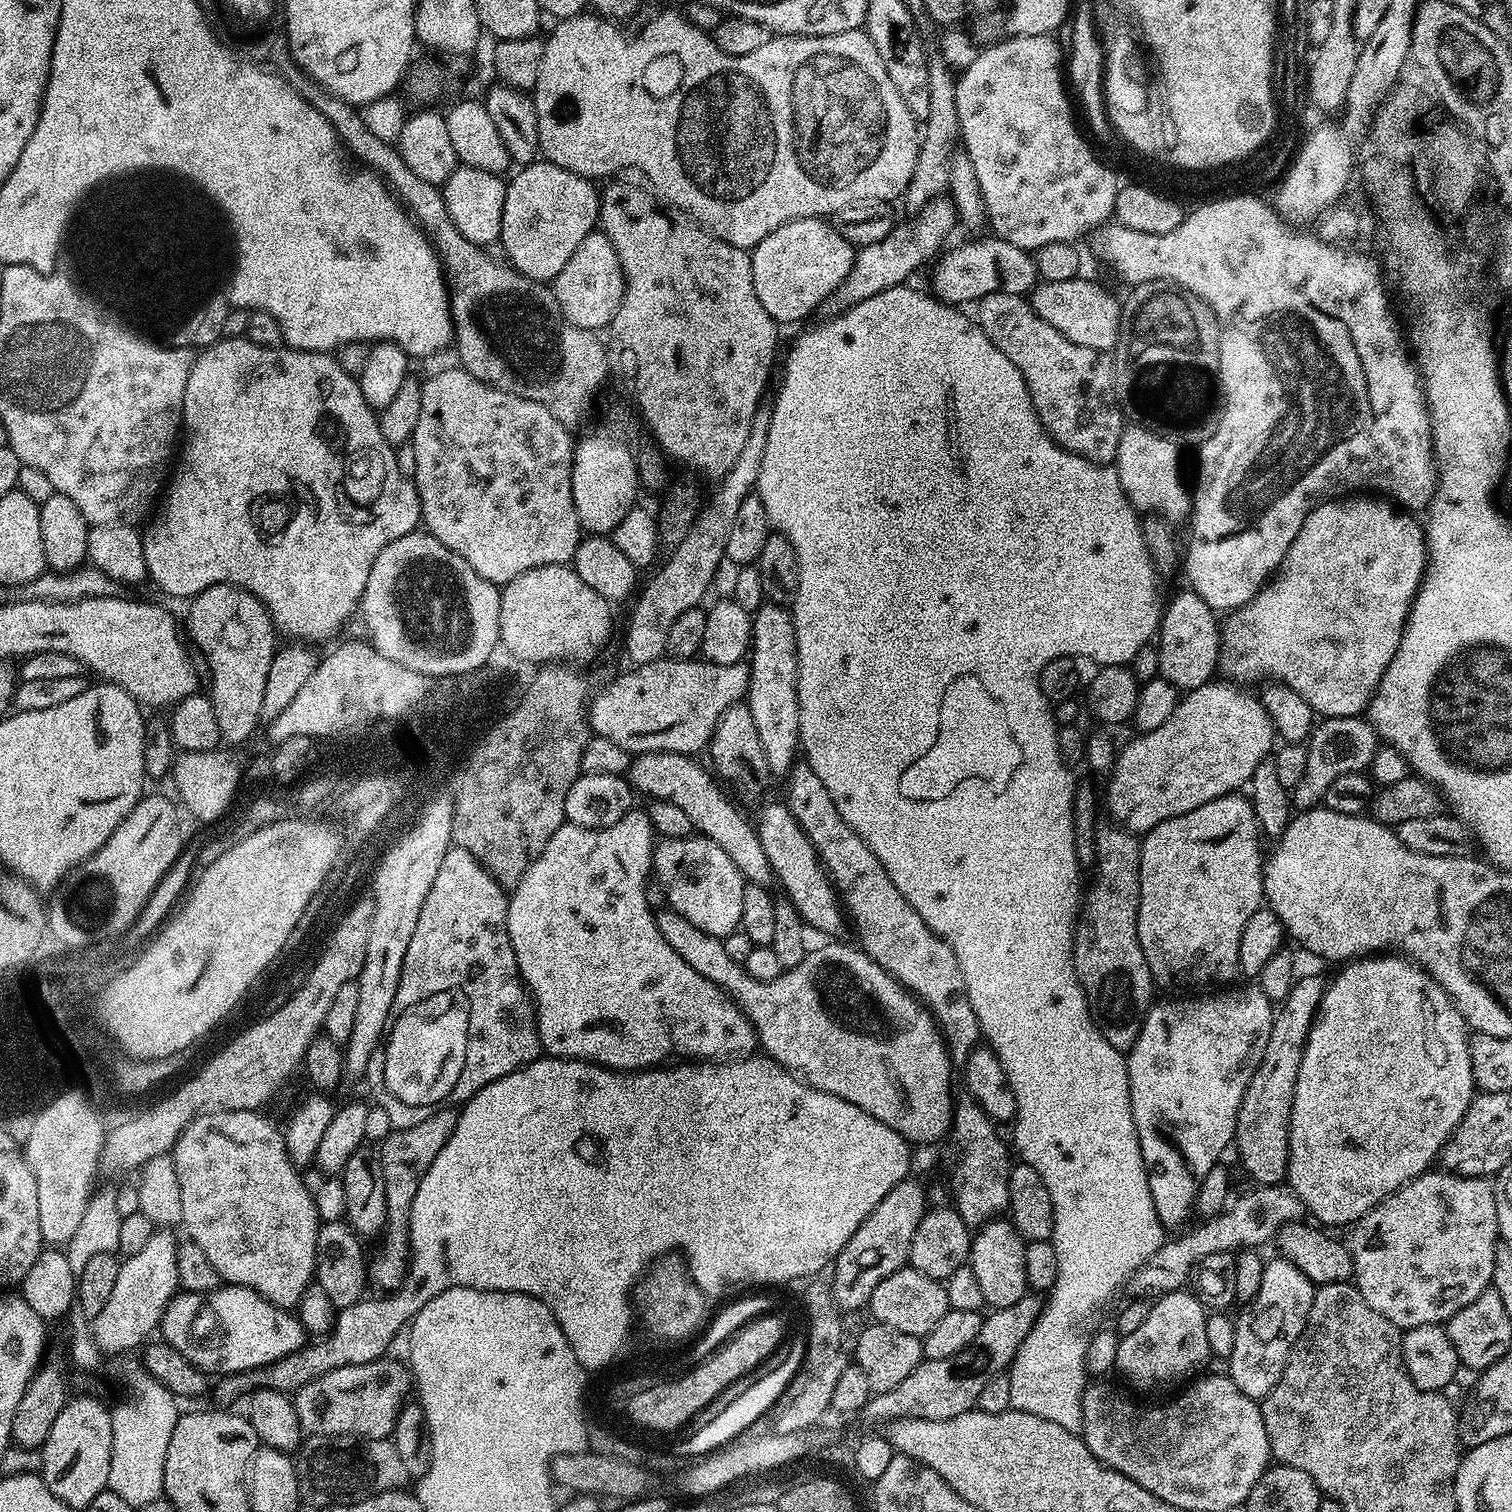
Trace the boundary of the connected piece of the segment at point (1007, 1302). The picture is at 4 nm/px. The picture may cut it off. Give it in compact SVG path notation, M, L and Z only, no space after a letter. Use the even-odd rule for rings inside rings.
M1004 1218L991 1220L989 1224L983 1224L975 1229L972 1237L972 1254L970 1263L974 1275L978 1278L978 1286L982 1289L982 1298L989 1309L1014 1306L1023 1296L1029 1295L1030 1289L1026 1282L1026 1254L1024 1253L1025 1241L1016 1233L1016 1228Z

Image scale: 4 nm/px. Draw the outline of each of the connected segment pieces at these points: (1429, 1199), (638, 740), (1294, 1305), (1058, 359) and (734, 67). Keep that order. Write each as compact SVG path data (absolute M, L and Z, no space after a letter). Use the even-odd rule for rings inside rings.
M1429 1170L1423 1176L1415 1176L1396 1192L1391 1192L1382 1202L1378 1202L1369 1210L1363 1218L1351 1225L1352 1240L1347 1241L1348 1250L1352 1253L1352 1275L1356 1288L1366 1298L1366 1306L1370 1310L1378 1310L1382 1318L1394 1322L1394 1326L1401 1330L1426 1326L1427 1324L1447 1325L1448 1319L1462 1306L1470 1306L1474 1298L1478 1298L1483 1292L1489 1291L1494 1274L1494 1254L1500 1231L1498 1230L1498 1214L1496 1213L1496 1194L1493 1185L1487 1179L1479 1176L1458 1176L1454 1172L1443 1170Z
M661 658L633 667L633 672L624 672L617 680L612 680L604 689L593 695L588 705L588 722L591 731L602 738L610 738L622 750L639 754L641 752L683 752L697 754L709 747L714 726L718 718L732 704L741 703L748 695L749 665L711 664L703 658L677 660Z
M1283 1258L1275 1259L1265 1263L1258 1294L1254 1294L1254 1298L1243 1305L1244 1313L1235 1317L1234 1350L1227 1356L1228 1375L1234 1386L1257 1402L1268 1396L1278 1378L1282 1378L1286 1358L1306 1326L1317 1290L1317 1285L1306 1278L1298 1266Z
M991 292L981 298L977 308L974 316L980 329L1018 366L1034 410L1055 444L1095 464L1111 465L1126 427L1116 403L1113 357L1070 342L1040 317L1025 297Z
M680 10L658 13L641 32L636 32L633 36L619 32L616 29L619 27L613 21L599 14L588 15L556 20L552 33L544 40L538 82L530 95L538 118L540 150L547 163L562 166L562 170L570 170L593 182L599 181L599 176L612 176L623 168L637 168L653 184L651 187L673 204L673 209L687 214L700 227L707 228L718 238L745 250L755 248L758 242L762 242L762 238L791 220L811 216L830 218L838 210L851 204L862 204L865 200L892 202L895 201L895 196L896 199L903 197L907 190L914 174L914 166L918 162L922 132L910 110L906 110L906 102L902 102L898 90L894 90L894 82L890 82L886 65L878 55L878 50L874 50L874 42L870 42L867 32L855 28L842 34L825 36L776 34L770 42L766 42L766 46L754 50L754 54L731 56L718 50L711 35L689 21Z

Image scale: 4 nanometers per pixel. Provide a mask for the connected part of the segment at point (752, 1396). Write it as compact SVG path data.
M803 1329L796 1331L794 1338L792 1339L791 1337L787 1341L787 1344L789 1346L788 1357L782 1360L776 1370L766 1375L758 1376L756 1382L749 1389L737 1396L713 1421L703 1426L696 1434L681 1439L682 1442L674 1447L676 1455L685 1458L692 1458L692 1456L700 1458L709 1455L733 1443L738 1437L744 1434L742 1433L744 1430L758 1421L768 1410L770 1412L779 1403L780 1397L784 1395L789 1382L792 1381L797 1372L801 1371L805 1363L807 1357L807 1333Z

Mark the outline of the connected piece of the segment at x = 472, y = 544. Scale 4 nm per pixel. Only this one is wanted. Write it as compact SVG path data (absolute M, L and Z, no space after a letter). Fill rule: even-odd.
M455 366L456 368L444 368L441 372L433 374L429 380L425 379L422 383L422 415L418 417L418 426L414 426L414 434L412 435L410 445L414 450L414 457L417 458L417 472L414 479L416 485L416 493L420 499L420 518L423 527L434 538L438 538L438 542L442 542L442 546L446 546L446 550L454 550L454 554L458 554L462 558L466 558L466 562L470 562L470 567L474 569L474 574L482 574L482 578L486 578L491 584L503 586L510 583L514 578L518 578L518 574L526 574L526 570L534 570L538 566L550 566L551 564L567 564L571 565L576 547L579 546L582 539L582 529L580 527L580 519L576 513L574 506L574 498L572 497L572 454L574 451L574 436L569 429L562 426L562 422L558 422L558 418L554 418L554 414L550 414L550 410L546 410L546 406L542 406L538 402L530 402L530 398L518 398L518 394L507 392L506 390L498 390L489 384L483 384L478 378L474 378L474 374L470 374L463 366Z

